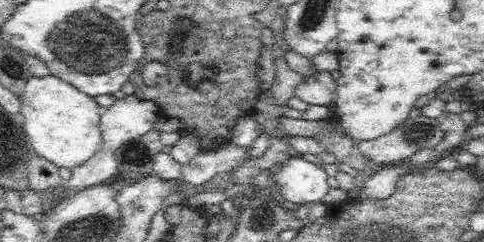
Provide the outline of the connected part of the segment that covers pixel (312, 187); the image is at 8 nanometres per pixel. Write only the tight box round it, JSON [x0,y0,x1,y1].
[272,156,329,204]

